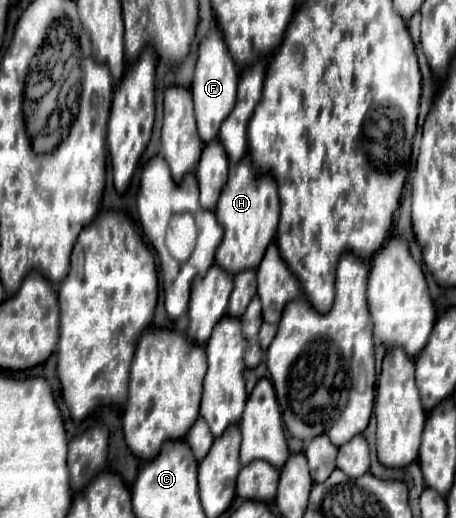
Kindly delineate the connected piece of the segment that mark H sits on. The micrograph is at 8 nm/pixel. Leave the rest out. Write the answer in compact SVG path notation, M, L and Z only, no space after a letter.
M247 156L239 164L231 166L229 182L221 192L215 214L219 224L223 226L223 240L215 252L215 264L233 276L247 268L257 268L277 230L279 196L275 180L271 176L257 176Z

